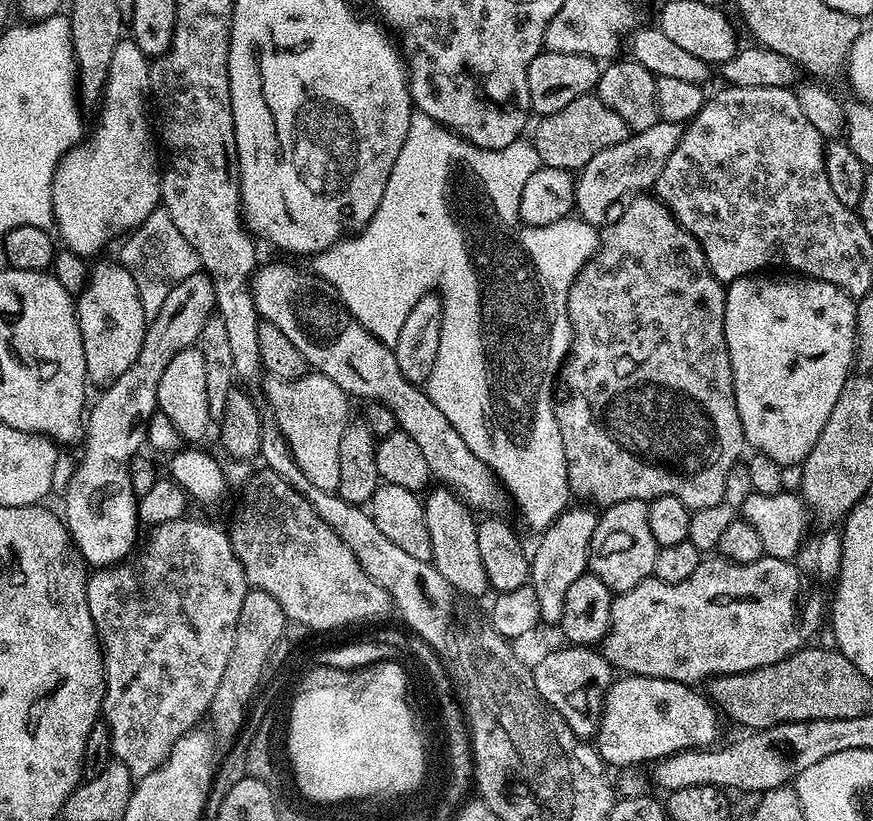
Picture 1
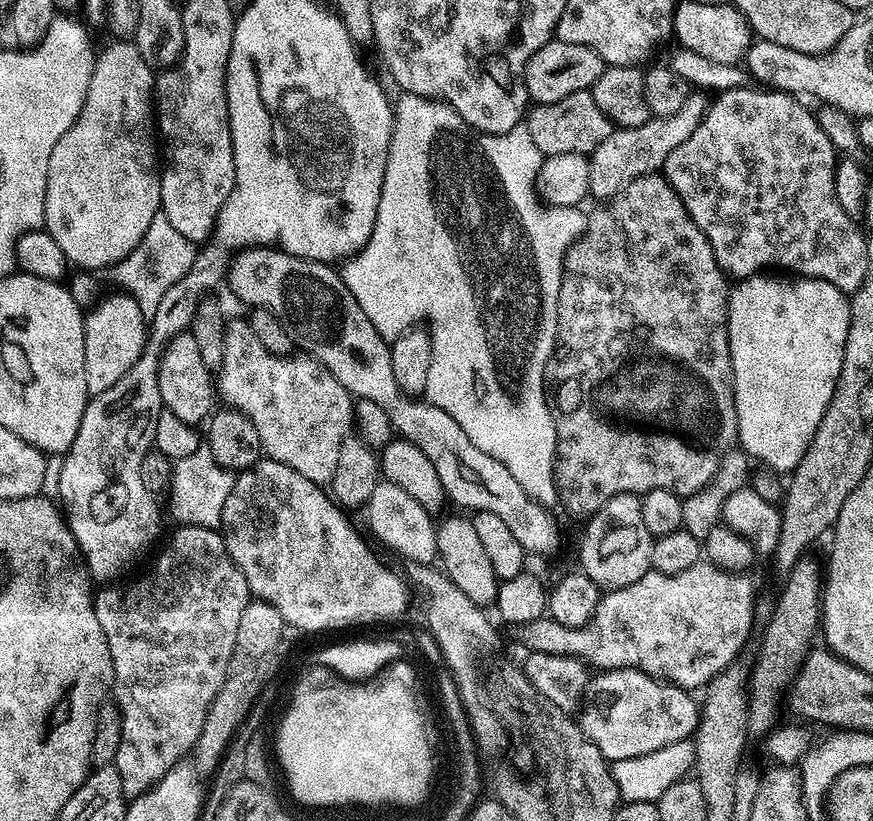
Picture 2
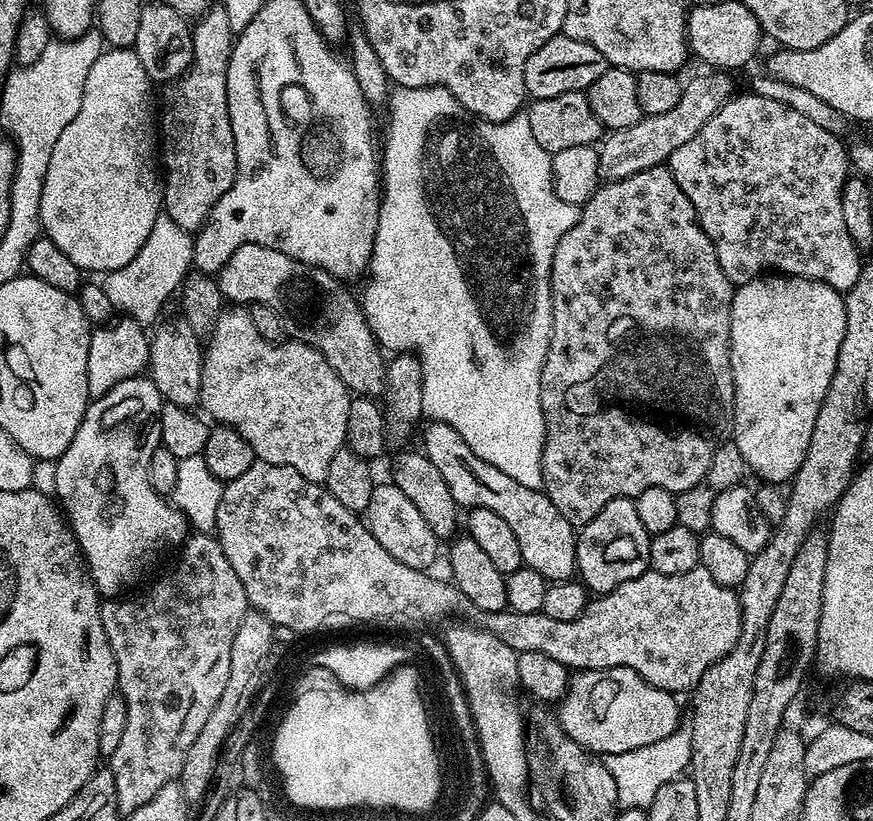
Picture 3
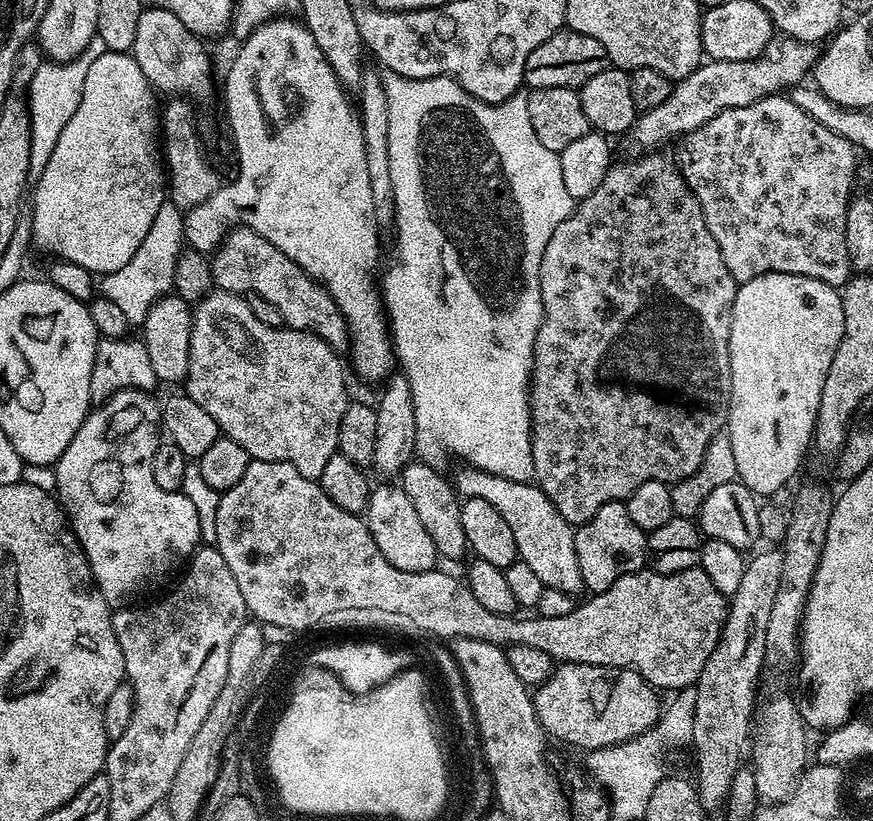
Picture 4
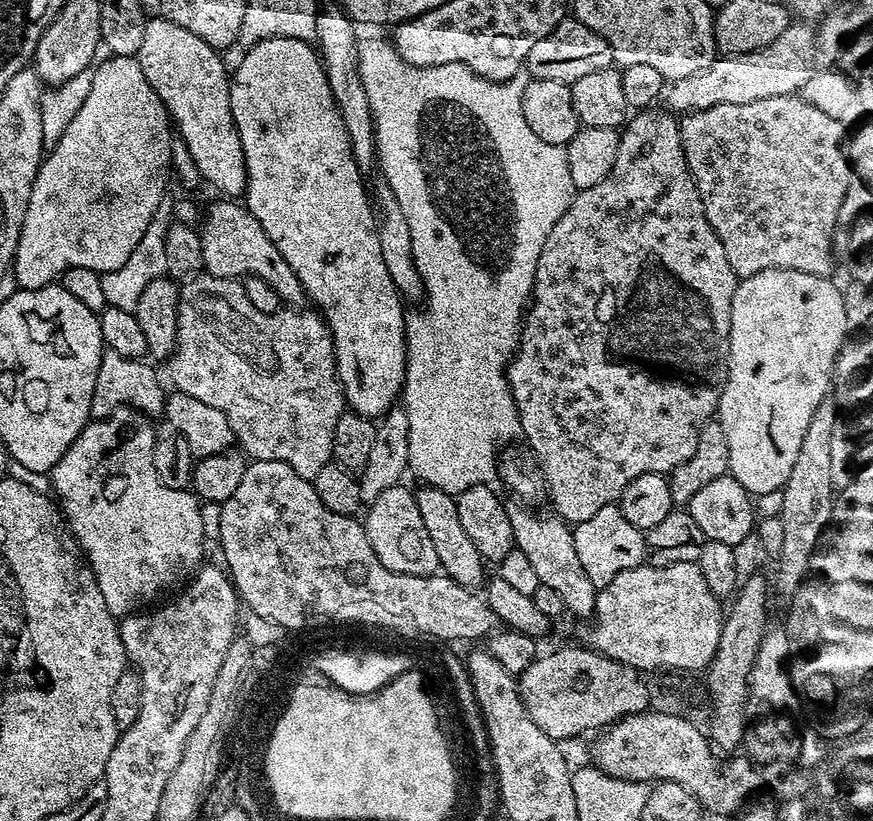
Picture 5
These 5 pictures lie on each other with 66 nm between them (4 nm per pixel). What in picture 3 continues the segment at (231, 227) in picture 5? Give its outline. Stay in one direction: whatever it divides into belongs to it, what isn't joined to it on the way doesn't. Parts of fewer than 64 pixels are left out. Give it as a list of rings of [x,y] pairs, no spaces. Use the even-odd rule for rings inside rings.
[[[243,244],[241,248],[234,250],[234,254],[230,254],[230,258],[220,268],[218,283],[220,295],[233,305],[270,306],[270,310],[274,310],[280,321],[284,323],[285,333],[291,339],[298,340],[301,344],[308,344],[316,352],[320,352],[322,358],[326,358],[326,362],[330,362],[334,374],[338,374],[338,378],[342,378],[349,393],[358,396],[383,393],[386,356],[380,345],[377,344],[376,336],[372,333],[372,328],[364,317],[361,301],[355,295],[354,297],[348,296],[347,290],[344,289],[347,287],[326,270],[309,268],[307,264],[298,262],[273,248],[257,244]]]

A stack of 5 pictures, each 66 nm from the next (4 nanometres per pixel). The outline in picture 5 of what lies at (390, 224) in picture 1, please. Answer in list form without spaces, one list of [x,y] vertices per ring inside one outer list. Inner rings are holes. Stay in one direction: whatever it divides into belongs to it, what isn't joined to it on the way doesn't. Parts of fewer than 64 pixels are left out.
[[[364,40],[359,41],[360,45],[360,77],[362,78],[362,86],[366,90],[366,98],[372,107],[372,125],[375,128],[376,134],[376,160],[378,161],[379,175],[392,187],[394,190],[394,198],[398,198],[398,206],[402,206],[402,214],[406,216],[406,226],[410,228],[410,242],[412,243],[412,250],[414,262],[418,266],[418,274],[424,283],[424,294],[426,297],[426,305],[428,309],[425,310],[421,316],[409,315],[404,321],[404,337],[406,338],[406,346],[408,347],[408,361],[406,362],[406,370],[404,371],[404,390],[402,393],[402,407],[406,418],[410,418],[410,434],[408,441],[410,442],[410,450],[408,451],[408,466],[411,475],[416,475],[420,479],[421,485],[437,488],[451,496],[459,496],[461,492],[465,492],[470,486],[475,484],[483,484],[489,478],[488,475],[495,473],[498,468],[498,451],[496,452],[496,443],[499,440],[508,440],[512,435],[517,435],[518,421],[516,418],[516,403],[512,397],[512,391],[508,385],[507,366],[508,361],[512,358],[512,353],[516,350],[516,345],[520,343],[520,330],[522,321],[526,315],[526,309],[532,300],[532,286],[534,284],[534,274],[538,266],[538,258],[542,254],[542,246],[546,246],[546,238],[550,234],[550,230],[554,230],[554,222],[558,222],[558,218],[562,218],[562,214],[566,214],[566,210],[570,206],[574,189],[570,182],[570,166],[568,165],[568,154],[564,148],[558,146],[550,146],[546,142],[542,142],[542,138],[538,138],[538,134],[534,134],[534,130],[530,130],[530,126],[526,126],[526,118],[522,118],[522,94],[526,90],[529,77],[524,74],[517,74],[508,80],[493,82],[482,78],[478,74],[474,74],[474,70],[470,70],[461,64],[447,64],[446,66],[426,66],[419,68],[413,64],[408,64],[403,60],[398,53],[396,53],[395,43],[384,40]]]

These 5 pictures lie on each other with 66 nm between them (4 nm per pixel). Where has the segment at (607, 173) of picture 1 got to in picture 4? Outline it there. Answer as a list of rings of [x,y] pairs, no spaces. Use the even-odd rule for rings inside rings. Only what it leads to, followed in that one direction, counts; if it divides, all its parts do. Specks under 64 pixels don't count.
[[[787,38],[781,39],[781,41],[781,44],[773,43],[768,51],[763,56],[759,56],[757,60],[747,60],[746,62],[708,60],[701,63],[698,70],[694,70],[686,78],[673,83],[670,98],[666,98],[666,102],[662,102],[662,106],[656,106],[654,110],[637,115],[636,122],[630,129],[630,137],[632,136],[633,142],[640,147],[640,150],[659,149],[661,147],[659,144],[666,143],[671,136],[676,136],[675,138],[689,136],[691,132],[698,130],[698,126],[710,122],[710,118],[714,118],[714,114],[722,114],[722,110],[750,106],[764,96],[780,94],[799,85],[805,79],[803,76],[807,77],[816,67],[817,45]]]

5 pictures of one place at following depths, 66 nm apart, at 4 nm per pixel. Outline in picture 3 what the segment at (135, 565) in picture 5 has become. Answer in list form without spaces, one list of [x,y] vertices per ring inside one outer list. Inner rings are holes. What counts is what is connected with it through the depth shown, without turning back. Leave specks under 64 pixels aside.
[[[147,375],[118,382],[114,390],[89,403],[74,442],[54,464],[55,499],[80,544],[96,590],[104,598],[119,597],[123,588],[138,583],[168,544],[172,550],[179,549],[190,532],[187,518],[156,493],[148,477],[150,454],[161,447],[160,411],[165,403]]]

